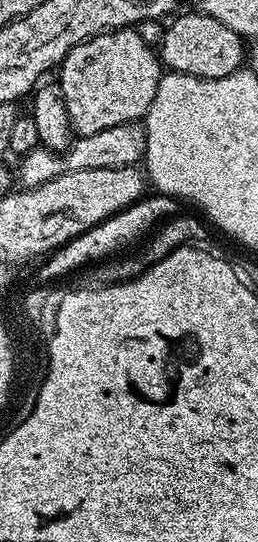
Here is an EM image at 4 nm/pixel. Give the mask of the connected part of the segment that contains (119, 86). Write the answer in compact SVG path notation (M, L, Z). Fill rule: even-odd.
M131 27L100 33L76 45L59 64L58 73L58 84L66 99L66 111L73 134L85 137L94 135L94 131L106 131L106 127L118 127L118 123L143 119L148 114L150 103L154 103L154 95L162 76L162 62L157 50L147 45L142 35L138 35L135 28Z

